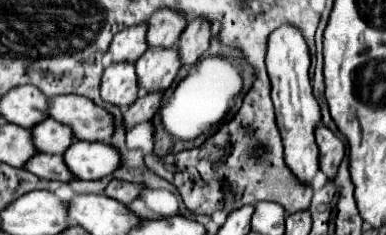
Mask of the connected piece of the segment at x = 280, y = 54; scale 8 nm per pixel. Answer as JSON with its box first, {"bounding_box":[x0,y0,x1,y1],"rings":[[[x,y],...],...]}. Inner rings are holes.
{"bounding_box":[267,24,321,182],"rings":[[[285,24],[269,36],[267,72],[273,86],[271,98],[275,104],[277,126],[285,146],[285,162],[293,170],[293,174],[297,174],[297,178],[301,178],[303,182],[311,182],[311,178],[319,170],[319,150],[313,132],[317,122],[321,122],[321,112],[309,82],[309,48],[297,28]]]}

